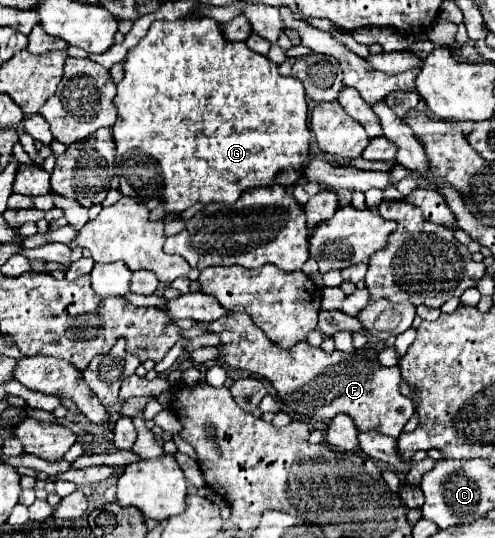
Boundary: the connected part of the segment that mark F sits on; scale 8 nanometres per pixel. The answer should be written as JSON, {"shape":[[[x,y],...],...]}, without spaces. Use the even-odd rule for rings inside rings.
{"shape":[[[229,313],[225,319],[213,321],[209,331],[221,335],[221,345],[225,347],[223,359],[231,367],[269,379],[289,413],[321,417],[327,421],[337,413],[347,413],[353,417],[359,431],[377,431],[391,437],[399,437],[403,425],[413,415],[413,401],[399,391],[399,367],[379,365],[375,349],[363,347],[351,353],[333,351],[327,355],[323,349],[311,347],[305,341],[285,351],[283,347],[277,347],[277,343],[265,339],[265,333],[245,313]]]}

